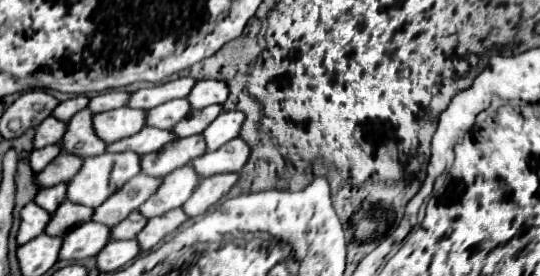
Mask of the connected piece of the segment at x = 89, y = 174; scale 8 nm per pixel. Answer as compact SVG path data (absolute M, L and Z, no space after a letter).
M105 152L105 154L95 156L95 158L91 156L89 160L83 162L81 170L67 184L67 200L69 202L75 202L75 204L83 204L83 206L97 208L117 188L121 188L127 180L131 180L135 174L141 172L139 160L141 160L141 156L137 156L135 152L121 152L121 154L109 154L109 152Z

